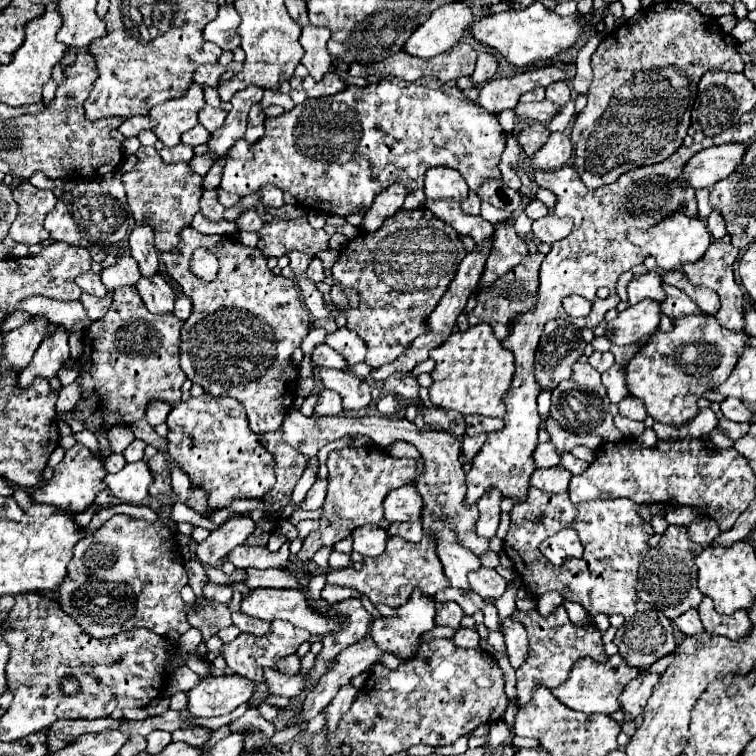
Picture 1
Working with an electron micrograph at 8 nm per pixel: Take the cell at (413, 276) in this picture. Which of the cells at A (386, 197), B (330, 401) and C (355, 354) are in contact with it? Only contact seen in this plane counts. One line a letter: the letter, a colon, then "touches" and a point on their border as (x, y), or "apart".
A: touches (382, 223)
B: apart
C: touches (361, 339)

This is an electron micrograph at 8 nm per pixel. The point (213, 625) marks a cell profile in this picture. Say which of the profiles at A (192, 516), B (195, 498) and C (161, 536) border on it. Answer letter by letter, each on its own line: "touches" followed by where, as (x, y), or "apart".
A: apart
B: apart
C: touches (186, 617)

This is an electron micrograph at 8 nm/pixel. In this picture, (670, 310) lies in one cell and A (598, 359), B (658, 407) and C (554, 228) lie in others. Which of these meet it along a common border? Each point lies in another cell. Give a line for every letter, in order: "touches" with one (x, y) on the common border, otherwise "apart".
A: apart
B: touches (686, 315)
C: apart

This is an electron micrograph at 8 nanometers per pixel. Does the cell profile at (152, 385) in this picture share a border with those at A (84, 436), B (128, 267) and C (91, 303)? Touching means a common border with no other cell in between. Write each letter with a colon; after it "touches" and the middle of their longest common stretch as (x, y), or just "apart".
A: touches (97, 441)
B: touches (123, 286)
C: touches (108, 309)

